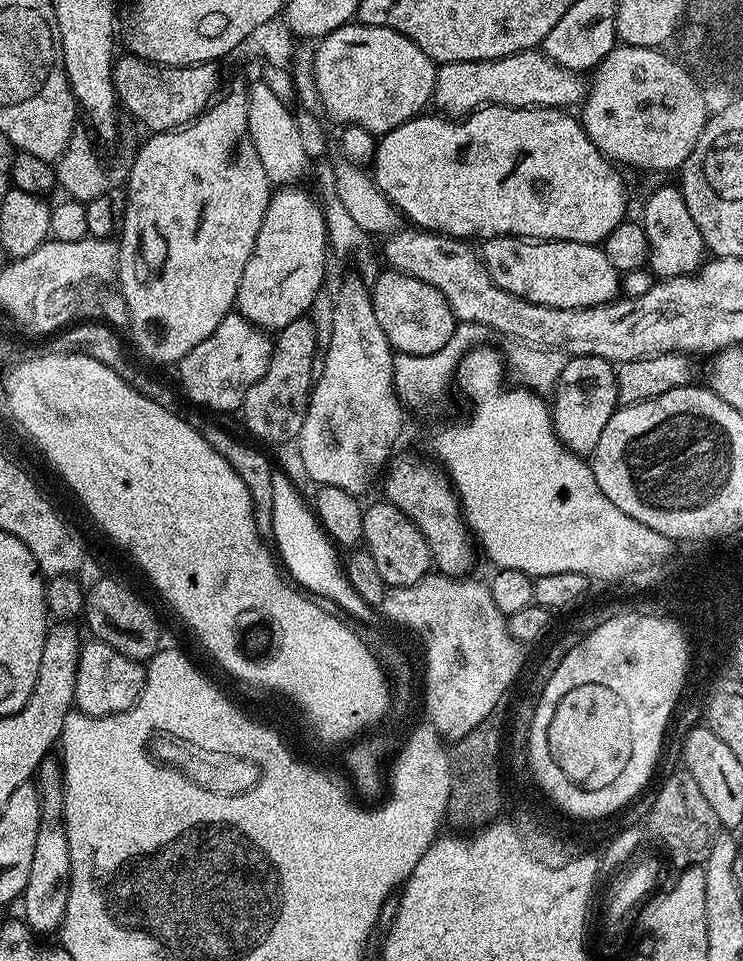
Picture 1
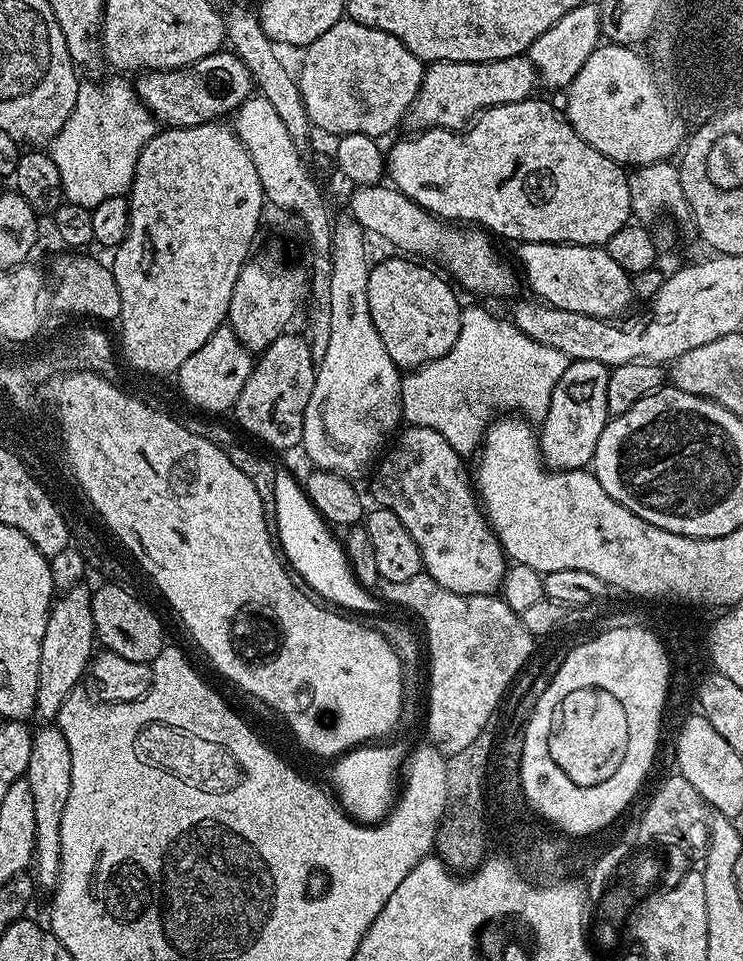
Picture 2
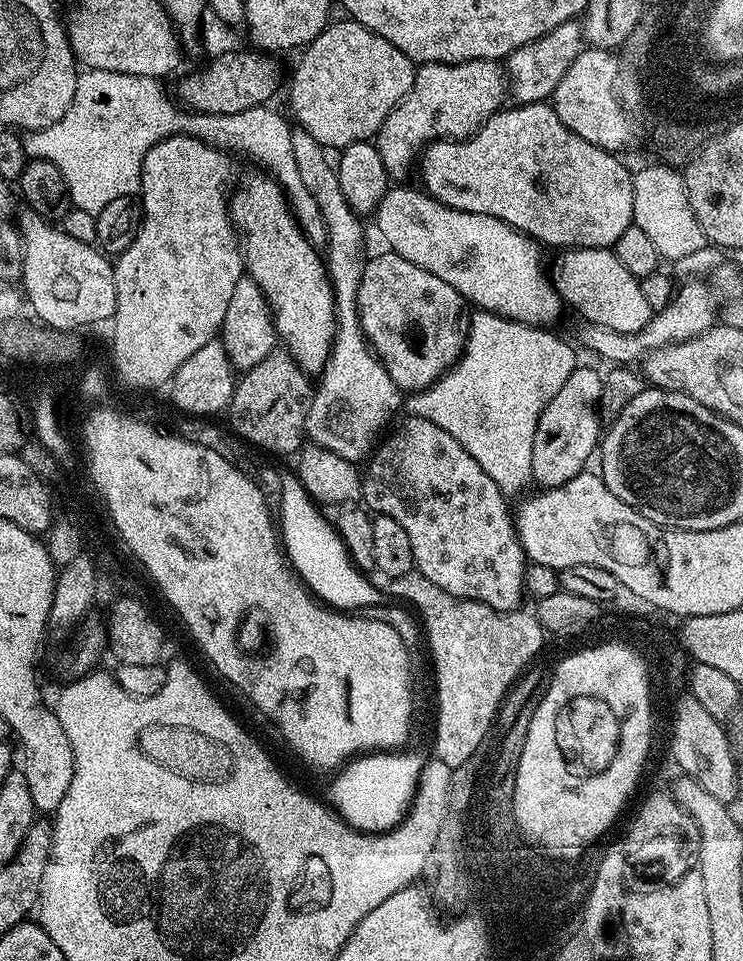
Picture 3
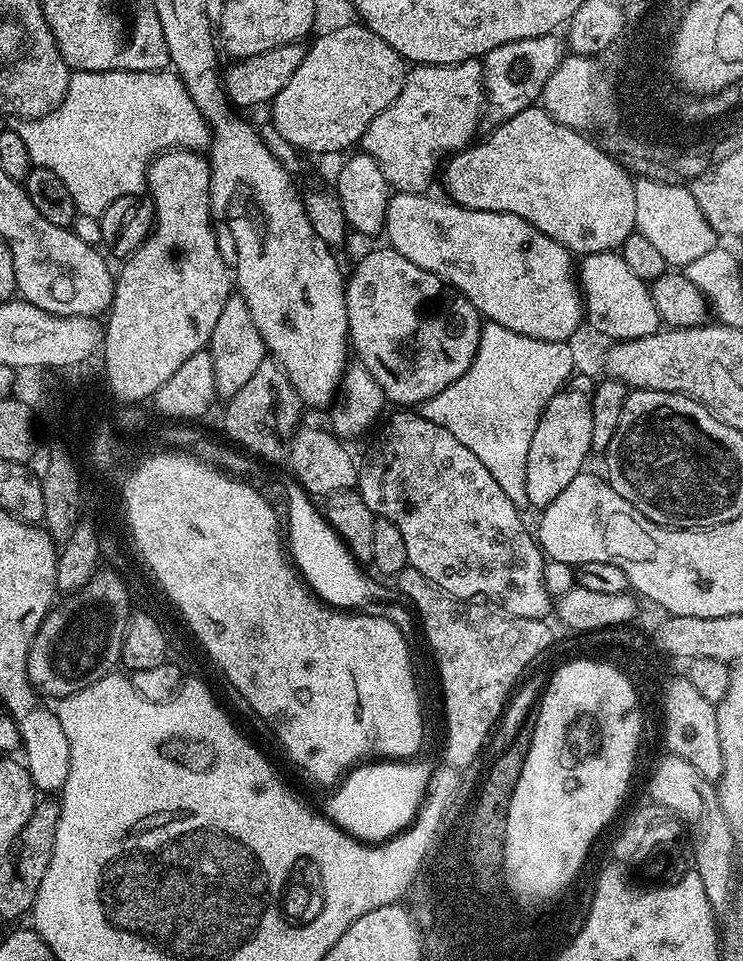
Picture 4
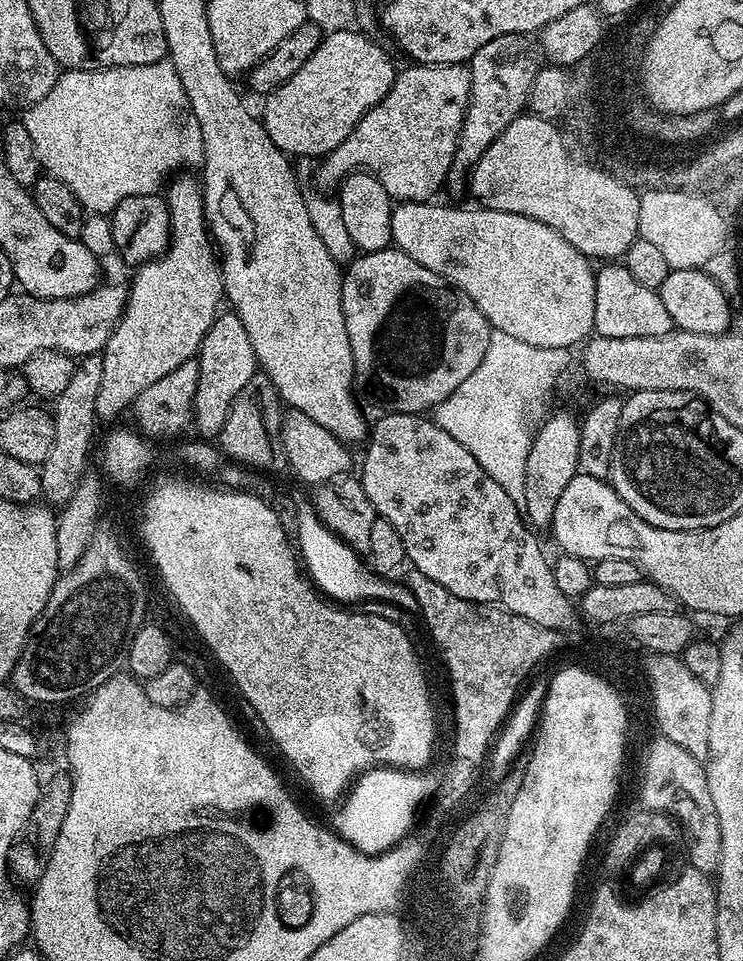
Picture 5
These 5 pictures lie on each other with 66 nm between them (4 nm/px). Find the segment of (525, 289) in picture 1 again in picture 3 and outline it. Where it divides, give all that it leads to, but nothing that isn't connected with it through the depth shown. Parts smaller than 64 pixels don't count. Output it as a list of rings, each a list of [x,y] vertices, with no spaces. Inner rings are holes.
[[[573,248],[565,251],[556,268],[554,287],[561,301],[577,308],[588,324],[597,324],[622,334],[642,330],[652,321],[654,310],[642,294],[639,279],[622,262],[618,262],[615,251],[607,248]]]

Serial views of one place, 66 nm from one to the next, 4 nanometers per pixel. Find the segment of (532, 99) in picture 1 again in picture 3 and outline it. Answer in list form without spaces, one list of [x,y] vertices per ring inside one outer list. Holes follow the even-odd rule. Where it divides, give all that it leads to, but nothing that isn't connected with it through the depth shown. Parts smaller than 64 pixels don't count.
[[[471,60],[461,64],[422,64],[416,69],[414,86],[390,110],[374,137],[389,177],[404,182],[425,147],[437,140],[467,138],[484,121],[505,107],[510,89],[506,72],[495,60]]]

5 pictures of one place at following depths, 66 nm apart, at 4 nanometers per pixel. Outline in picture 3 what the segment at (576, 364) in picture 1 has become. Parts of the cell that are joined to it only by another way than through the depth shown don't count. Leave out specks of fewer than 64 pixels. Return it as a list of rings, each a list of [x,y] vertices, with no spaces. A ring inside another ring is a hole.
[[[577,366],[563,383],[558,394],[555,394],[542,410],[541,416],[538,418],[537,429],[534,431],[532,462],[532,480],[540,483],[541,489],[547,490],[562,486],[566,482],[570,482],[570,478],[580,475],[589,467],[588,459],[591,456],[593,459],[602,440],[602,421],[599,411],[603,385],[604,378],[599,371],[596,373],[592,368]]]

